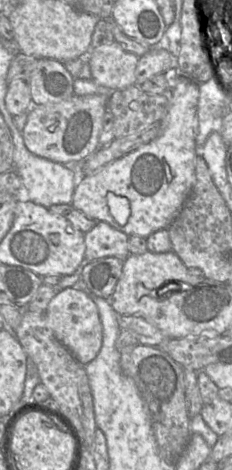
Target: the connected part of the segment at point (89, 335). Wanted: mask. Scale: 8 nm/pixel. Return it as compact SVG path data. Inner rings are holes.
M73 287L59 291L49 302L45 316L55 337L72 353L78 362L86 365L97 356L103 340L102 323L96 304L83 291Z

